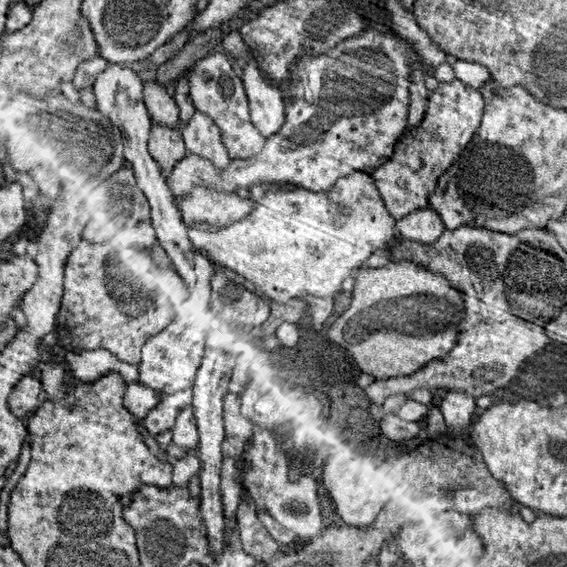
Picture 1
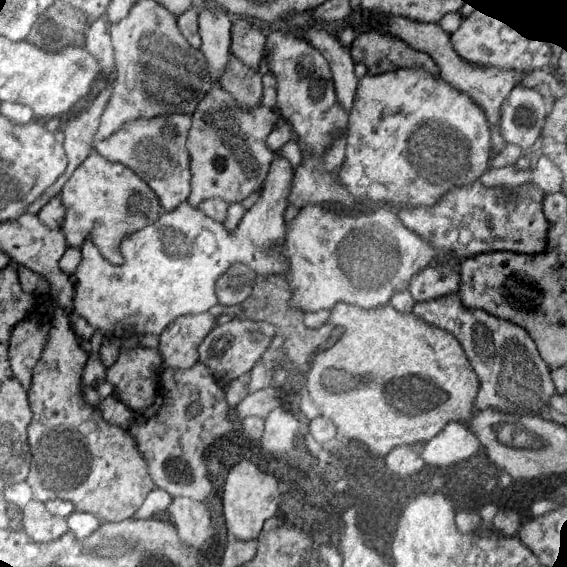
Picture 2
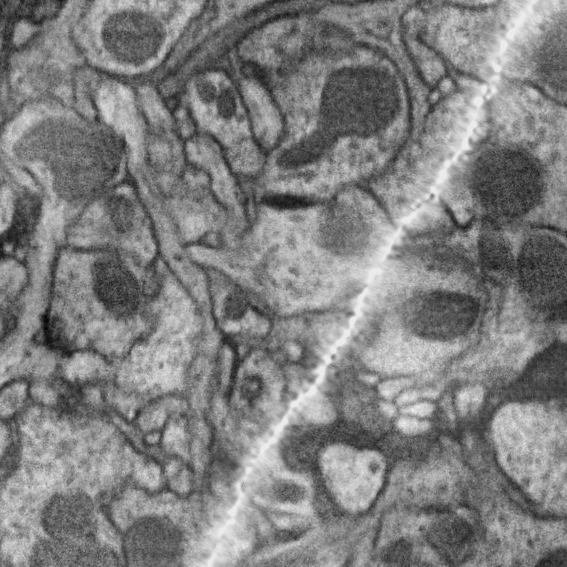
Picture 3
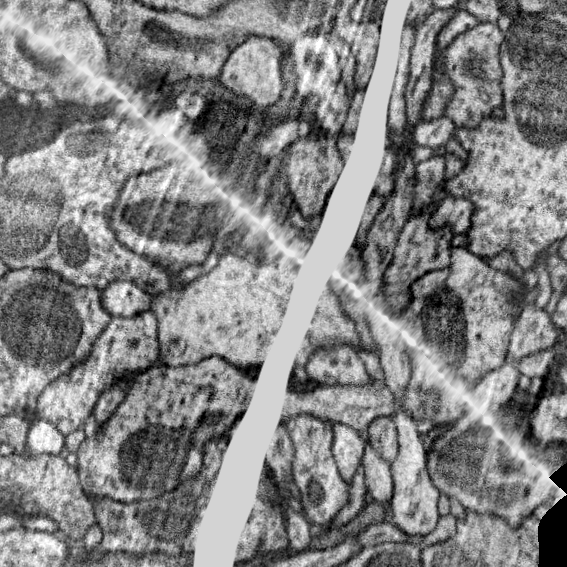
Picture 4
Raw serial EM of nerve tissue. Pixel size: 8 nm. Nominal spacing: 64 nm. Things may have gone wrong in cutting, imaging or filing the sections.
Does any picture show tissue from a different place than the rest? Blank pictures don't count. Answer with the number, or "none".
none

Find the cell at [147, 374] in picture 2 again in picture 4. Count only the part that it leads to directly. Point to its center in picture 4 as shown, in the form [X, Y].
[429, 172]

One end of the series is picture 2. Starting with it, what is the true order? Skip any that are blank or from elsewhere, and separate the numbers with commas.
2, 3, 1, 4

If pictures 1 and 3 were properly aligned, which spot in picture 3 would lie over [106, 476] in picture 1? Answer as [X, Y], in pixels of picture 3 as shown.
[95, 479]

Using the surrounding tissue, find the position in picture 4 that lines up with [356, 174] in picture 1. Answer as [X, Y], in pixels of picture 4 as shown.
[177, 367]

